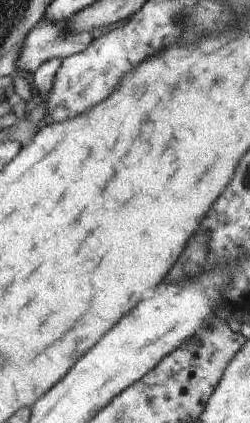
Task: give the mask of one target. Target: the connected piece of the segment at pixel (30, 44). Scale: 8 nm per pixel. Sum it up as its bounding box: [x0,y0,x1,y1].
[16,16,92,77]

